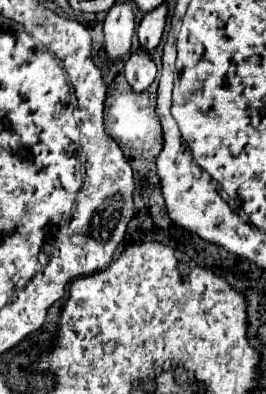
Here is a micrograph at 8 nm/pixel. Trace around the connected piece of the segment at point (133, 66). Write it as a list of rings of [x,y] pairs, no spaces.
[[[139,51],[139,53],[133,53],[129,57],[129,61],[125,63],[125,79],[127,83],[139,93],[139,91],[145,91],[153,79],[155,79],[155,73],[157,73],[157,67],[155,63],[151,61],[149,53],[147,51]]]

